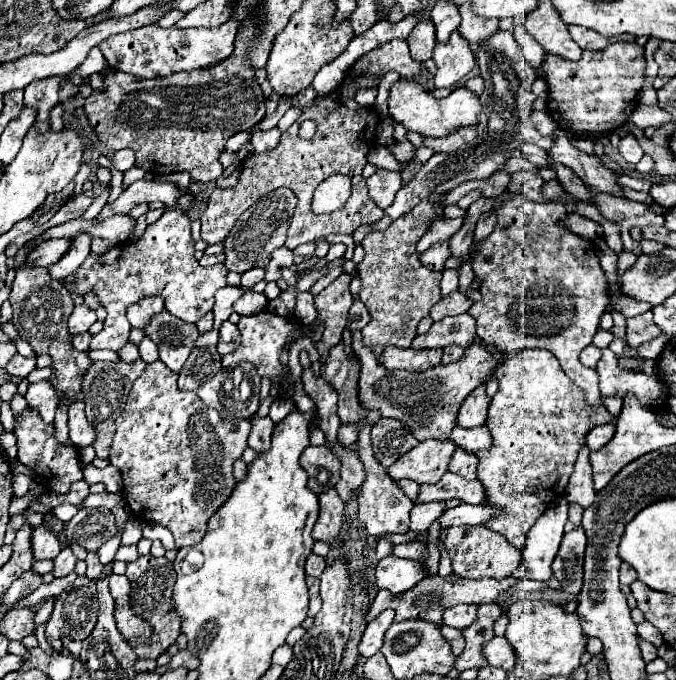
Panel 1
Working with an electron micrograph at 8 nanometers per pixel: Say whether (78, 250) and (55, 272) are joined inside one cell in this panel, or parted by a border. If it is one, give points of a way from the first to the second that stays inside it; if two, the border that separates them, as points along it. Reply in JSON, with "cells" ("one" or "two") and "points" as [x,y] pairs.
{"cells":"one","points":[[69,265]]}

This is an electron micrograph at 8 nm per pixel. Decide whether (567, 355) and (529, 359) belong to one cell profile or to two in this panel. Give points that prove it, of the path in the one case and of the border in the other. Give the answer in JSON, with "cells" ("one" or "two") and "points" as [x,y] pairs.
{"cells":"two","points":[[505,356],[517,354],[517,352],[525,348],[549,350],[559,361],[563,372],[584,393],[584,403],[590,405]]}

